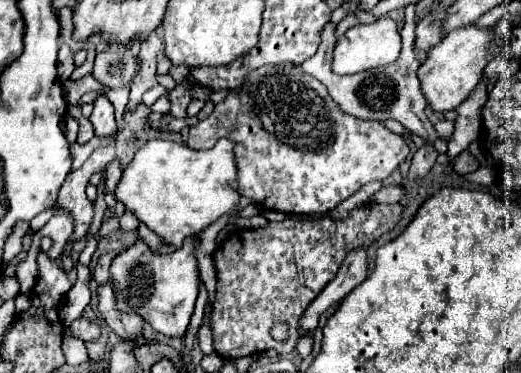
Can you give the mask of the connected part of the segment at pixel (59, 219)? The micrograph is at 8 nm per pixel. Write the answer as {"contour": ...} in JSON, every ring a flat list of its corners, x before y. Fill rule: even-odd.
{"contour":[[57,212,45,226,43,226,43,236,51,236,53,238,53,248,49,250,51,258,57,258,63,254,63,246,65,242,71,238,73,234,73,226,75,222,71,220,69,212]]}

